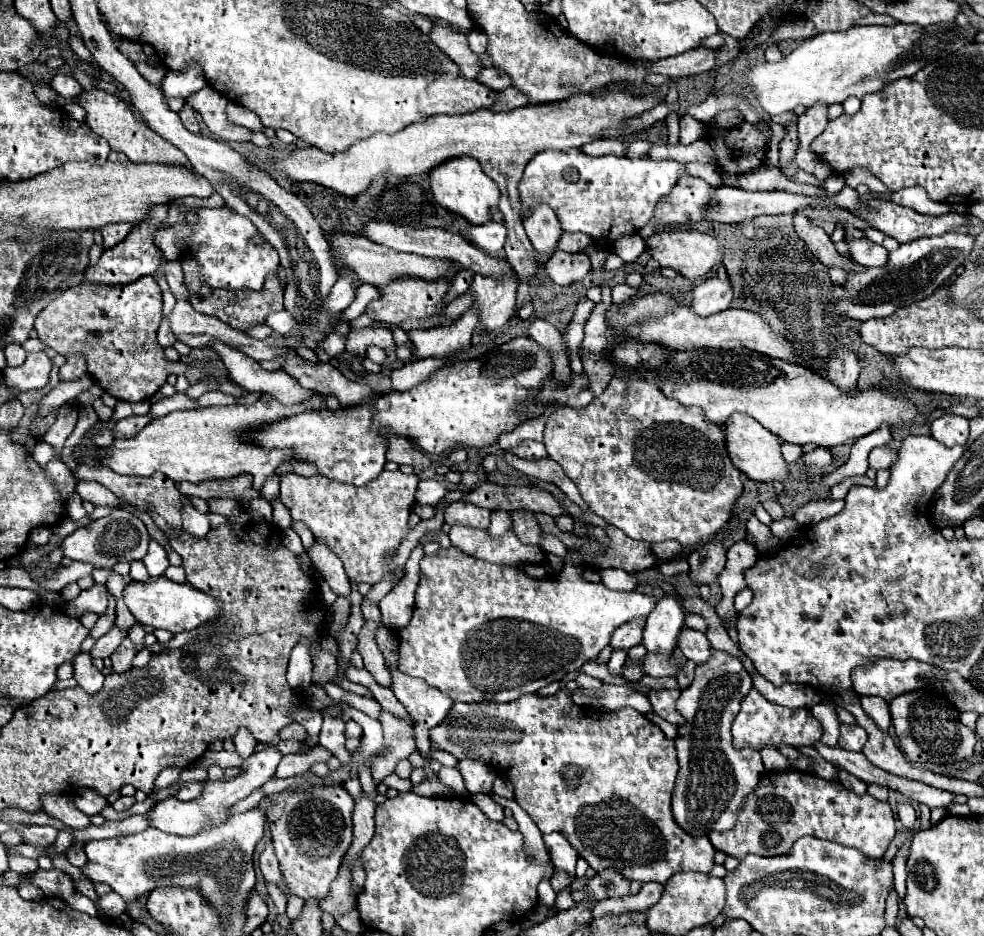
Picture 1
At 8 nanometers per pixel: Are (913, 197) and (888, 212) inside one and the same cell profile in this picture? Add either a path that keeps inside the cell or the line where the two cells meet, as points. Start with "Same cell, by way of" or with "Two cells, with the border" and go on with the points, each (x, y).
Two cells, with the border (888, 199), (896, 203), (896, 205), (910, 207), (910, 209), (913, 209), (914, 211), (921, 213), (922, 215), (940, 216), (953, 212)

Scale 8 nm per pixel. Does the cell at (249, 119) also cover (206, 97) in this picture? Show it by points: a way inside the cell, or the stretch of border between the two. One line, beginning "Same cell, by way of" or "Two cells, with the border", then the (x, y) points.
Two cells, with the border (229, 102), (229, 105), (226, 107), (228, 119), (236, 125), (251, 129), (253, 132)

